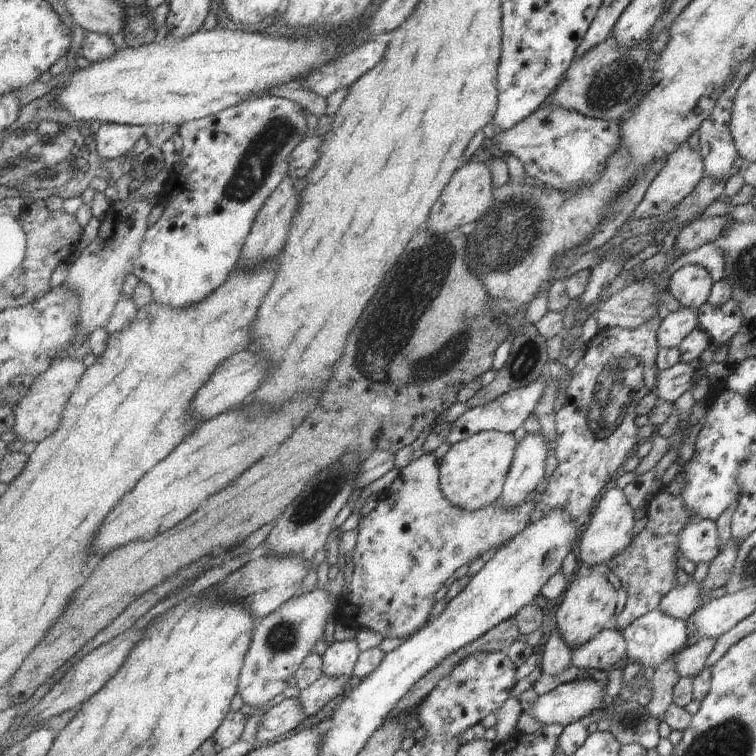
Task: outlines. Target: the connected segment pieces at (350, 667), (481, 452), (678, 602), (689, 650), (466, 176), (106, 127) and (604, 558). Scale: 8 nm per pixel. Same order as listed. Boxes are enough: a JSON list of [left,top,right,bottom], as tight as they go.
[[323,639,362,678],[440,431,516,510],[657,577,701,621],[671,638,715,678],[427,160,495,234],[96,123,147,160],[577,486,633,567]]

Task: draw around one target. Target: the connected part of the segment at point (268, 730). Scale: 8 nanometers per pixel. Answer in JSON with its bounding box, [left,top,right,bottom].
[255,697,307,742]

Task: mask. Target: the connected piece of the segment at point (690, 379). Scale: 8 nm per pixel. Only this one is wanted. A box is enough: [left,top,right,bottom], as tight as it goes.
[652,362,698,404]

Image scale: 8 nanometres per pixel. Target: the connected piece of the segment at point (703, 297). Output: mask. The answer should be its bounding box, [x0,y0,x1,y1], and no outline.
[667,264,714,308]

